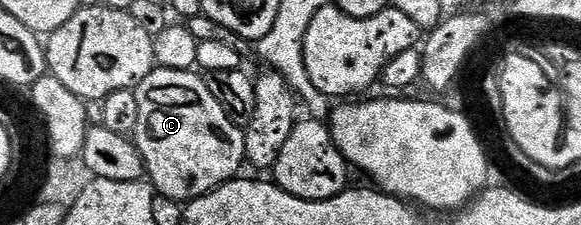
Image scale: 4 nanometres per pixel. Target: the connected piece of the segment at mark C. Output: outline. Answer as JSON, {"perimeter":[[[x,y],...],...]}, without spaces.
{"perimeter":[[[157,67],[147,77],[143,77],[141,83],[136,84],[135,101],[139,103],[139,121],[135,125],[132,138],[135,140],[137,151],[141,155],[144,174],[147,176],[148,182],[157,195],[162,195],[168,199],[175,200],[177,203],[187,205],[191,200],[203,197],[207,192],[213,191],[217,187],[222,187],[229,180],[238,178],[240,171],[237,170],[246,162],[244,153],[244,130],[235,126],[227,117],[227,113],[223,113],[223,105],[219,105],[219,101],[215,101],[215,97],[211,97],[211,89],[207,89],[204,78],[196,70],[176,71],[175,69]]]}

